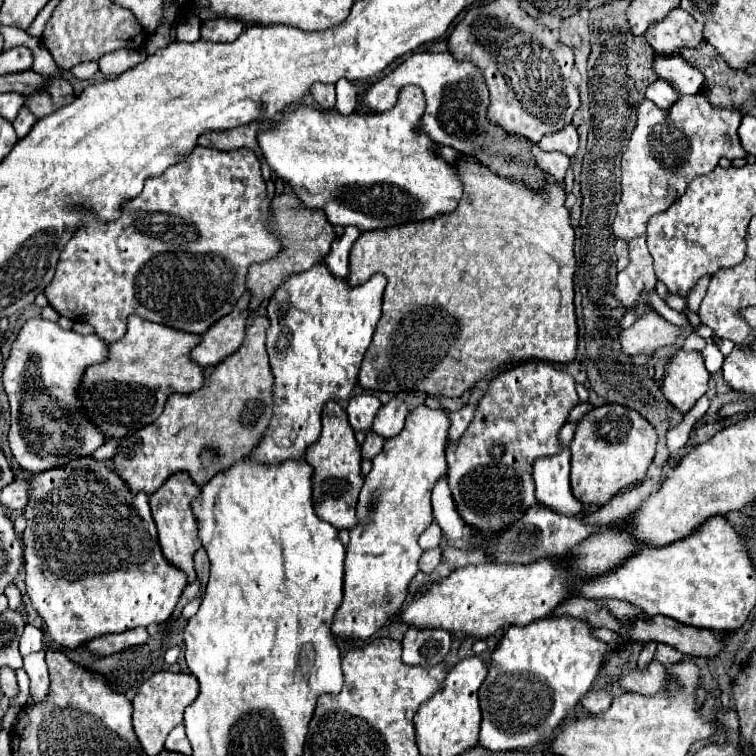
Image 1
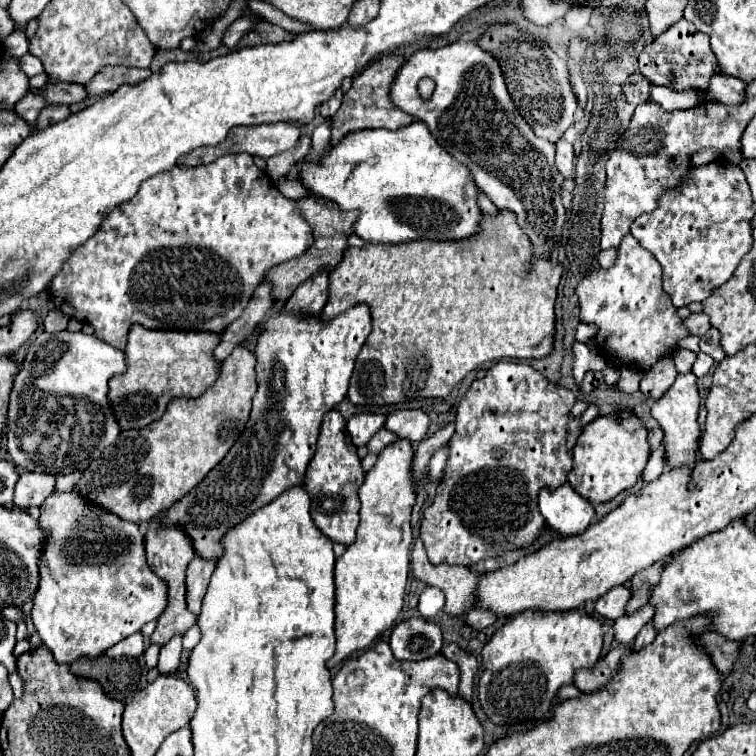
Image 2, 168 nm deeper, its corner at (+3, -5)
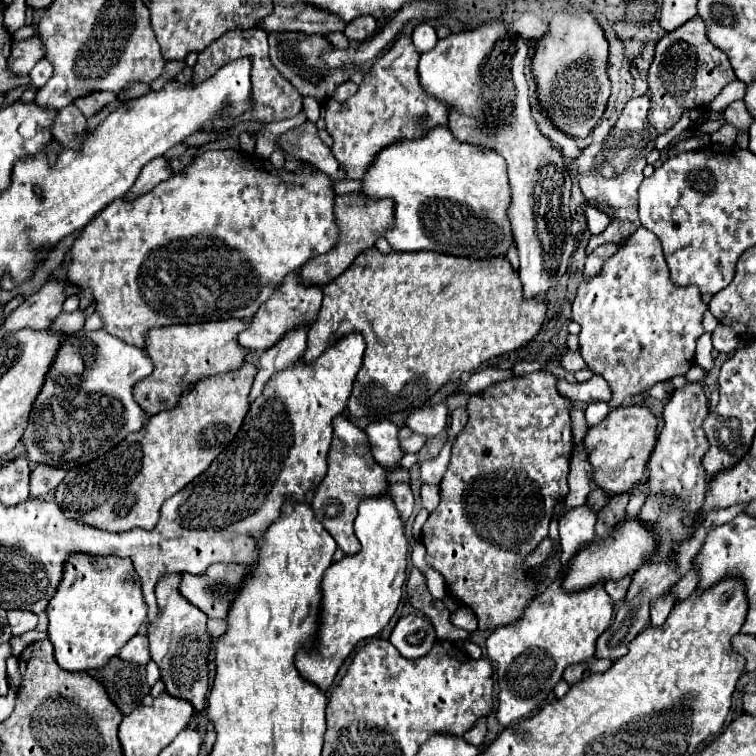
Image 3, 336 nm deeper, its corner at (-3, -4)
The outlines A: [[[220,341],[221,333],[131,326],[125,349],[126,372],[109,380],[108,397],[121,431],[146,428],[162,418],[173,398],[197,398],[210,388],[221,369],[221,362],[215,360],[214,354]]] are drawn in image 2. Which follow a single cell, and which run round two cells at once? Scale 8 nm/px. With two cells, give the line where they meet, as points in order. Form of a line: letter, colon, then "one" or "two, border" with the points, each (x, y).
A: one

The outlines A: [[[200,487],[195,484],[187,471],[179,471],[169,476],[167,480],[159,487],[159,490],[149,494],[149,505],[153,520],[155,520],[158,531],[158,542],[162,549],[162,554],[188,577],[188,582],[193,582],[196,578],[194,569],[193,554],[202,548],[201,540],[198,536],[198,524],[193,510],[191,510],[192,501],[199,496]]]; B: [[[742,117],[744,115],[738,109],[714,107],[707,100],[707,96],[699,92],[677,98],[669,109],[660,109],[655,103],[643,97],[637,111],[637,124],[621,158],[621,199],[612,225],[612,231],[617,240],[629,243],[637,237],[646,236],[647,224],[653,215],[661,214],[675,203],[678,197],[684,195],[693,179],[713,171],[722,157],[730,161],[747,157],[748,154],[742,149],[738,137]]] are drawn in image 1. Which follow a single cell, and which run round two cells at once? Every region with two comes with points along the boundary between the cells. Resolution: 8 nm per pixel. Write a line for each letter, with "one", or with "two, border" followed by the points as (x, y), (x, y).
A: one
B: one

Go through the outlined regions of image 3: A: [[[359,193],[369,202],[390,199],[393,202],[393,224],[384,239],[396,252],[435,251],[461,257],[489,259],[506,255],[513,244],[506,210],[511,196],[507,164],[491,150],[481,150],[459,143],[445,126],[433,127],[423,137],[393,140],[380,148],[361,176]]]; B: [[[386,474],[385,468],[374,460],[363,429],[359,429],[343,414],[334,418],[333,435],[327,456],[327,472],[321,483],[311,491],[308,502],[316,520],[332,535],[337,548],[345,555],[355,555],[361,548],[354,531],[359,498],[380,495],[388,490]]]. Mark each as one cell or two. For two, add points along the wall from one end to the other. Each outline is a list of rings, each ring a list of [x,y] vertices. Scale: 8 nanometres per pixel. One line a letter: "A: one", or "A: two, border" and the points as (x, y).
A: one
B: one

